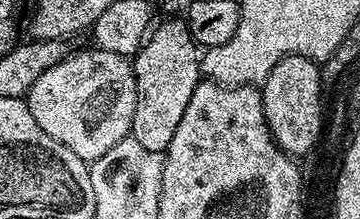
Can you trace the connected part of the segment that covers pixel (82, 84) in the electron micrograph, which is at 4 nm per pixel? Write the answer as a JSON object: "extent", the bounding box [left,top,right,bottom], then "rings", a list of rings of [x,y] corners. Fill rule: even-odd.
{"extent":[25,48,135,164],"rings":[[[98,48],[83,50],[80,54],[68,53],[63,61],[58,62],[25,96],[29,112],[33,112],[33,120],[57,140],[57,144],[65,144],[69,152],[73,152],[78,158],[90,164],[96,162],[113,144],[117,144],[122,138],[131,133],[131,121],[133,120],[133,108],[135,107],[135,77],[131,62],[122,54],[105,52]]]}

